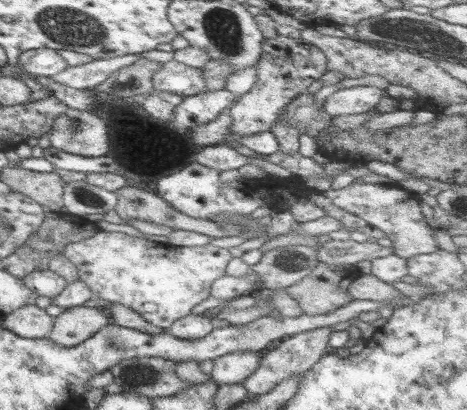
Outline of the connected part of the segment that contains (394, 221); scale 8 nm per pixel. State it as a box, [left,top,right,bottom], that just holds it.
[321,182,438,260]

